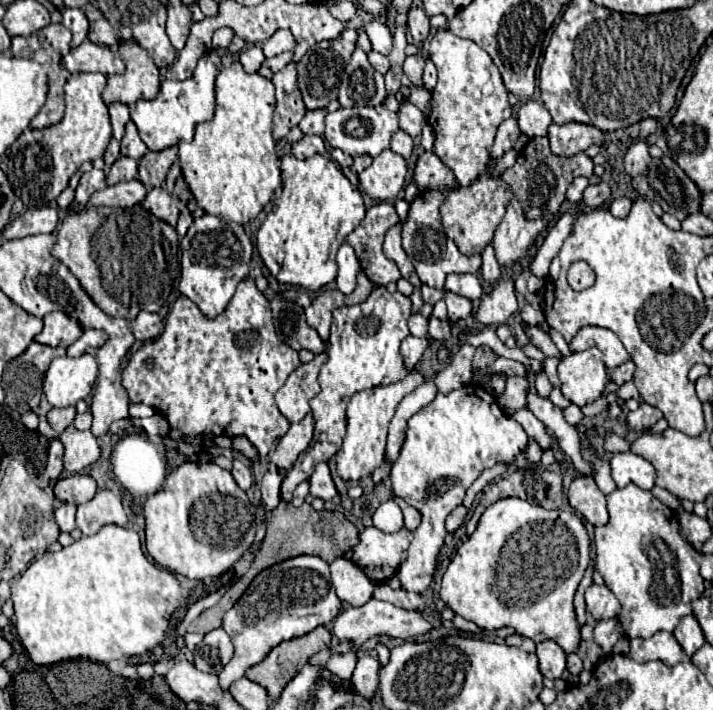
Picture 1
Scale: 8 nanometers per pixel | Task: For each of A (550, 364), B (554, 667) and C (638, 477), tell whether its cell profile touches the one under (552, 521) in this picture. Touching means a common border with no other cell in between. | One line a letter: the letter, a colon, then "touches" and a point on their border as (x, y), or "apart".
A: apart
B: touches (555, 642)
C: apart

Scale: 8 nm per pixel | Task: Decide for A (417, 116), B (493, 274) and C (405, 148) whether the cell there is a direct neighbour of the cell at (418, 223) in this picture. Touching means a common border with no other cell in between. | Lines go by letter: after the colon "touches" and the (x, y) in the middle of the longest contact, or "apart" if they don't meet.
A: apart
B: touches (481, 260)
C: apart

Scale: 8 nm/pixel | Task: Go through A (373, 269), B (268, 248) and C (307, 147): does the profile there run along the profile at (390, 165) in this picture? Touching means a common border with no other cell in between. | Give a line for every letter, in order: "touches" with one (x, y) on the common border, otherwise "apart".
A: touches (383, 201)
B: touches (361, 191)
C: apart

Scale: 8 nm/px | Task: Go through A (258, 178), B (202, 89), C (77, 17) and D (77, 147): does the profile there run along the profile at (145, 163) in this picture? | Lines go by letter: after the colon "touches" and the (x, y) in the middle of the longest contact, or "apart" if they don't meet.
A: touches (178, 151)
B: touches (163, 149)
C: apart
D: apart

